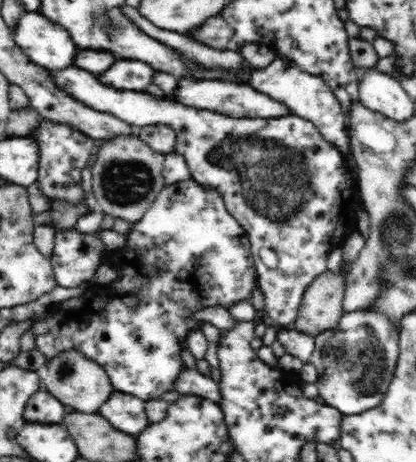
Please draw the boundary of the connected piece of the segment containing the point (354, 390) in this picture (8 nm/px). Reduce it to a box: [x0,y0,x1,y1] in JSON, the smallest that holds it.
[310,310,399,416]

